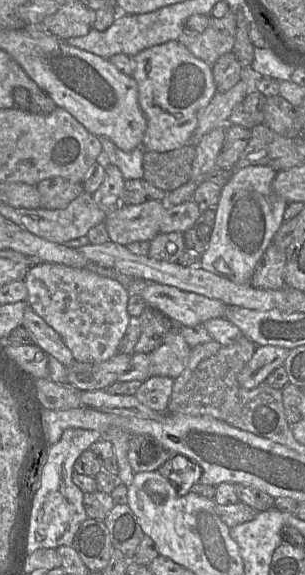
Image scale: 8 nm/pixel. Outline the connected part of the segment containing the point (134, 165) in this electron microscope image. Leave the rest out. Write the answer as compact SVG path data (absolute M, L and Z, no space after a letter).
M98 137L102 151L109 157L109 164L118 167L125 181L143 179L143 149L136 148L131 152L124 152L105 137Z

